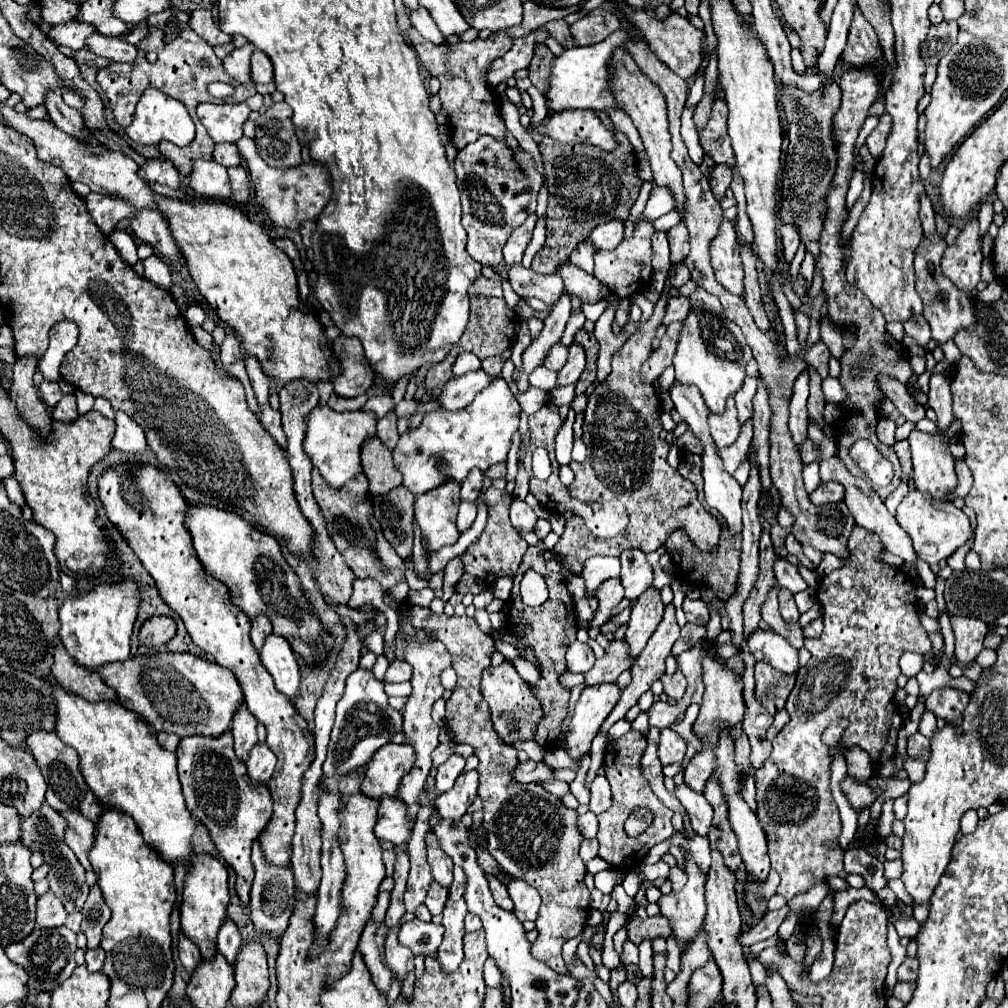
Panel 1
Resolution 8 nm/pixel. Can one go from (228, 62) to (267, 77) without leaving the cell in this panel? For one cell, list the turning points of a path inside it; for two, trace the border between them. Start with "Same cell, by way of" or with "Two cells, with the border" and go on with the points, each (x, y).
Two cells, with the border (254, 48), (250, 60), (250, 74), (252, 75), (254, 84)

